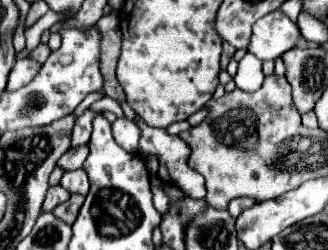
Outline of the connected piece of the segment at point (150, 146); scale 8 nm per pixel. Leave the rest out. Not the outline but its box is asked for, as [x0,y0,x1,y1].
[137,118,207,198]

